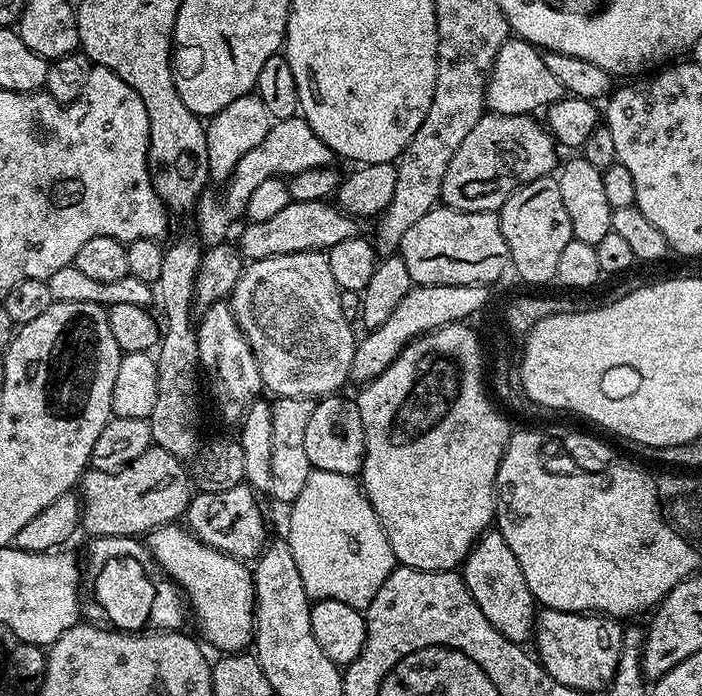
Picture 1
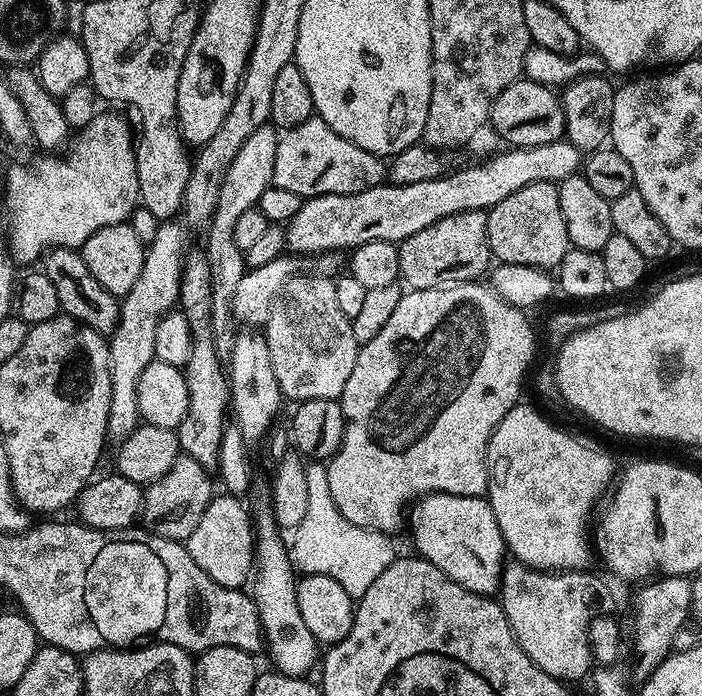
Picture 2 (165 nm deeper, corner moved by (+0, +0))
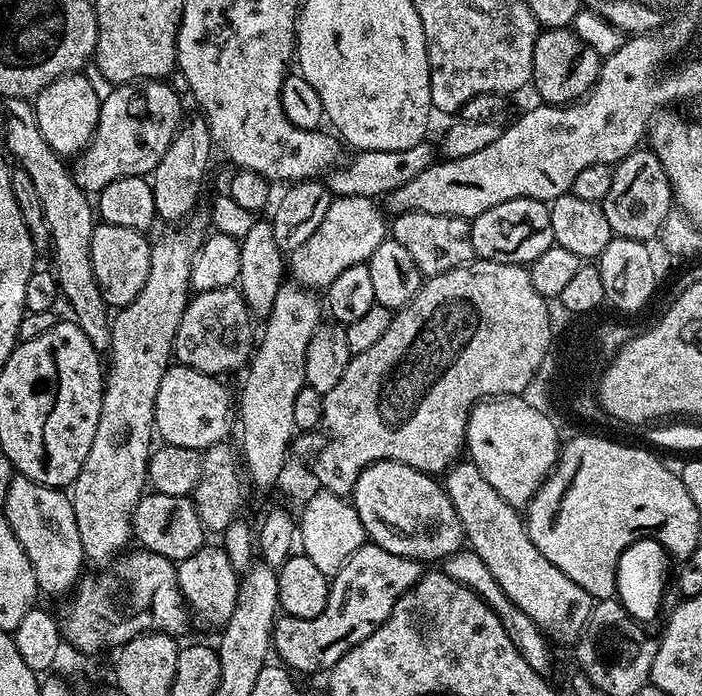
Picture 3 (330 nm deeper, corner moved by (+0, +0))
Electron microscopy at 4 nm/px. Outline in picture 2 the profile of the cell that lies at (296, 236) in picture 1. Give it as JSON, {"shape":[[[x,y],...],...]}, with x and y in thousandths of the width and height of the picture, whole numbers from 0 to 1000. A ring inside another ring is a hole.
{"shape":[[[803,198],[778,210],[725,211],[718,217],[724,218],[712,218],[674,241],[634,250],[621,259],[588,266],[548,261],[510,279],[440,282],[407,323],[409,361],[416,365],[479,365],[483,356],[500,359],[516,353],[516,348],[568,352],[584,336],[595,336],[595,330],[607,330],[607,325],[648,305],[694,302],[702,293],[715,290],[715,284],[744,273],[744,267],[751,264],[796,261],[809,253],[822,251],[829,236],[829,220]]]}

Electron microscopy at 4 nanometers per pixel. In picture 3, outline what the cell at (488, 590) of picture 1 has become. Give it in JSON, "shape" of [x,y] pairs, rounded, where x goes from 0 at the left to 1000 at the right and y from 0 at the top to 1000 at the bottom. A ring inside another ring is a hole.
{"shape":[[[540,661],[521,670],[521,675],[510,681],[510,693],[501,701],[499,721],[507,728],[520,772],[528,780],[544,784],[544,790],[556,790],[556,796],[563,799],[577,799],[600,807],[624,807],[657,792],[662,780],[661,757],[655,753],[652,733],[647,733],[647,721],[641,721],[631,694],[620,682],[590,670],[578,670],[566,661]]]}

